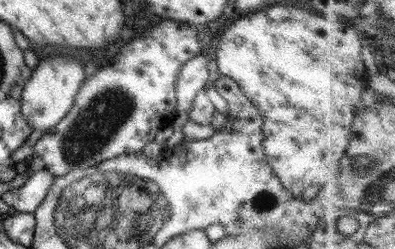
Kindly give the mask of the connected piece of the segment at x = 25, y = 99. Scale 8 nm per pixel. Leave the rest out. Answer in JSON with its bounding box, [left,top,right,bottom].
[21,55,85,135]

